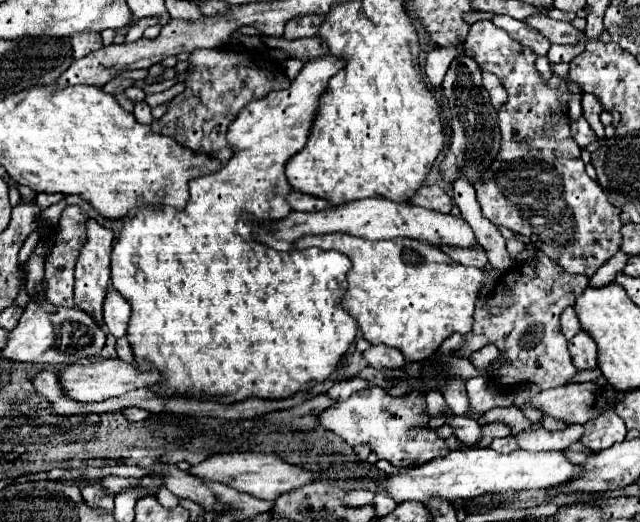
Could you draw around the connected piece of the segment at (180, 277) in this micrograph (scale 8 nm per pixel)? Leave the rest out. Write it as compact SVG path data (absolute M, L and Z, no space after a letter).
M332 54L326 56L318 56L312 60L304 62L304 68L300 70L300 74L292 80L292 86L288 90L282 92L272 92L266 98L254 100L250 102L240 116L234 120L234 124L228 130L228 142L232 146L236 146L234 156L230 158L230 162L218 170L216 174L210 176L202 176L190 182L190 200L184 208L184 212L174 210L174 208L158 208L158 210L150 210L146 206L134 208L128 212L128 216L124 218L124 228L118 236L118 240L114 242L112 248L112 286L130 302L132 306L132 316L128 322L128 342L132 346L134 352L134 362L136 366L140 366L140 358L146 360L150 364L150 368L142 368L146 370L158 370L162 374L160 382L156 386L152 386L150 390L162 398L170 398L170 396L190 396L190 398L206 398L206 396L218 396L222 398L220 404L234 404L234 402L242 402L246 398L266 398L266 400L278 400L278 398L290 398L296 392L304 392L310 390L312 382L324 382L334 368L338 366L340 358L346 354L348 346L352 344L352 340L356 338L358 332L358 322L340 306L344 292L346 292L346 272L350 270L350 260L336 252L336 250L320 250L320 248L308 248L304 252L288 252L288 254L278 254L272 248L258 244L253 237L254 227L260 221L276 220L276 218L286 218L286 214L290 212L290 206L286 202L288 192L292 190L290 184L284 180L284 164L296 154L300 152L310 136L314 118L316 118L316 110L318 110L318 102L320 96L326 92L328 88L328 80L332 78L332 74L336 74L340 68L344 68L344 60L336 58Z

